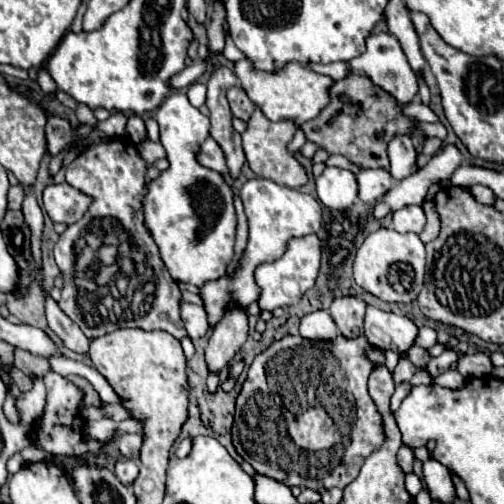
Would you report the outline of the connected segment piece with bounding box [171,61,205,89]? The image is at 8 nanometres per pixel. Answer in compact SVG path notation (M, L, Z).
M195 61L191 67L185 67L179 75L175 75L175 79L171 79L171 87L173 89L189 87L203 75L203 71L205 71L205 61Z

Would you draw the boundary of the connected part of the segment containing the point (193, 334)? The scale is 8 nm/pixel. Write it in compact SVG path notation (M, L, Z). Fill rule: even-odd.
M181 303L181 319L185 323L187 335L195 341L201 339L207 331L209 331L209 321L207 321L207 313L203 307L199 305L191 305L191 303Z

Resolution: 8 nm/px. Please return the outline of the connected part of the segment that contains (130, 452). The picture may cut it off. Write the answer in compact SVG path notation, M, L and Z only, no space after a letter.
M117 433L117 445L119 445L123 457L137 459L137 451L139 451L139 443L141 441L143 441L141 435L135 435L135 433Z

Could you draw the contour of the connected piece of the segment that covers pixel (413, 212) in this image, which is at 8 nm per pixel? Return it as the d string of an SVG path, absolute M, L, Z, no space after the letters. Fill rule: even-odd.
M411 205L395 211L393 215L393 229L399 233L421 233L425 227L425 211L423 207Z

